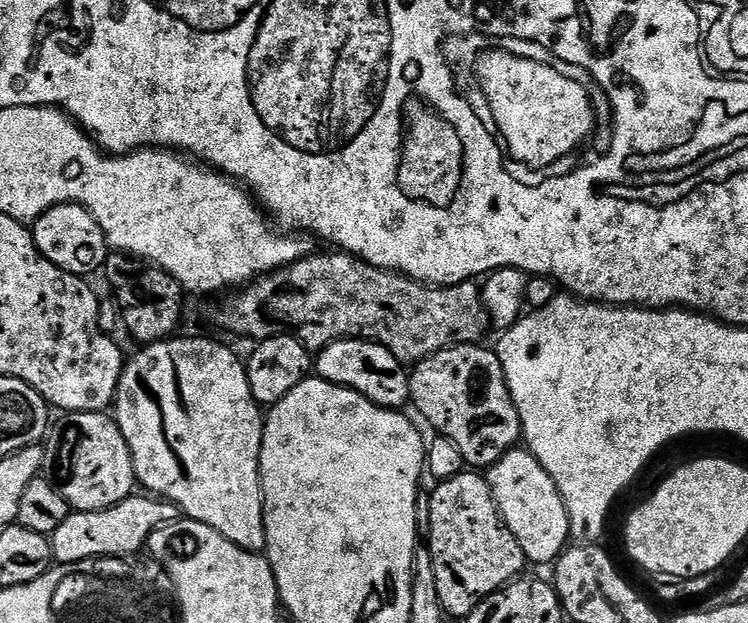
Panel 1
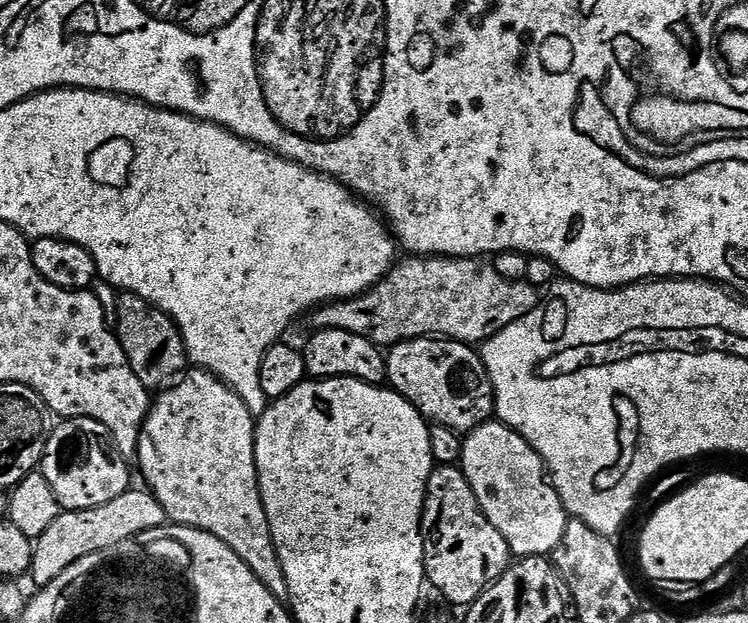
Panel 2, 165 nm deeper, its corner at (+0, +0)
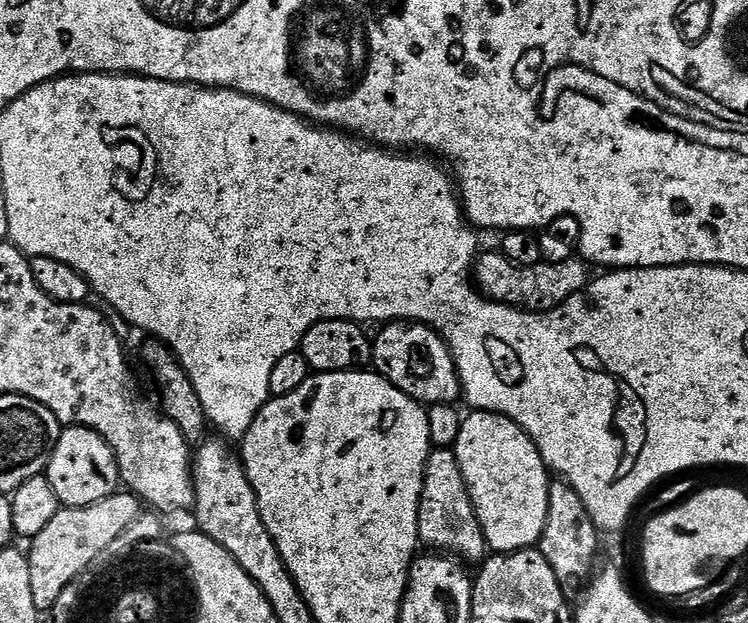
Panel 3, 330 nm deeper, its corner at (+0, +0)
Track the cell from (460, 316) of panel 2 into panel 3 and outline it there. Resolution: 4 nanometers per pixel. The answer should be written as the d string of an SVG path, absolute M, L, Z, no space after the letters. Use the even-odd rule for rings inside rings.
M488 252L485 256L483 253L477 259L474 265L474 280L483 295L489 300L499 300L501 304L510 304L534 312L549 312L559 304L579 297L581 290L590 283L589 265L580 258L552 261L549 259L534 266L526 266L515 264L509 256L496 252Z

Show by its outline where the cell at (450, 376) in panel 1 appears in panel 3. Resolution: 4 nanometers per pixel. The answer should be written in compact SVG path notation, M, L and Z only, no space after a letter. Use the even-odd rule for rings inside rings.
M394 320L381 328L384 329L375 333L372 346L375 371L425 406L456 404L461 399L462 381L456 369L456 357L435 328L411 320Z

